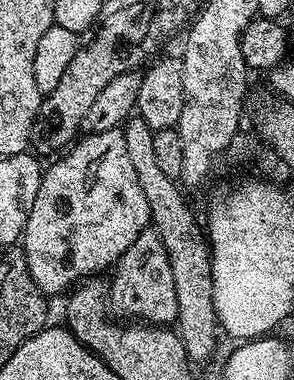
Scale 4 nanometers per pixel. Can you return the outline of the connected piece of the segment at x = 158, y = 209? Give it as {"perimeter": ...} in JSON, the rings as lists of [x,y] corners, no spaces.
{"perimeter":[[[133,115],[124,122],[122,132],[126,139],[126,151],[130,154],[130,164],[134,166],[134,175],[138,175],[142,195],[146,195],[151,228],[162,239],[162,247],[166,247],[166,255],[170,259],[170,271],[174,271],[174,295],[178,295],[178,315],[174,328],[186,347],[189,361],[208,361],[216,353],[216,340],[222,337],[222,330],[214,307],[212,247],[208,244],[205,226],[201,218],[200,221],[196,218],[191,203],[184,198],[177,178],[167,177],[160,170],[154,152],[153,129],[141,117]]]}

